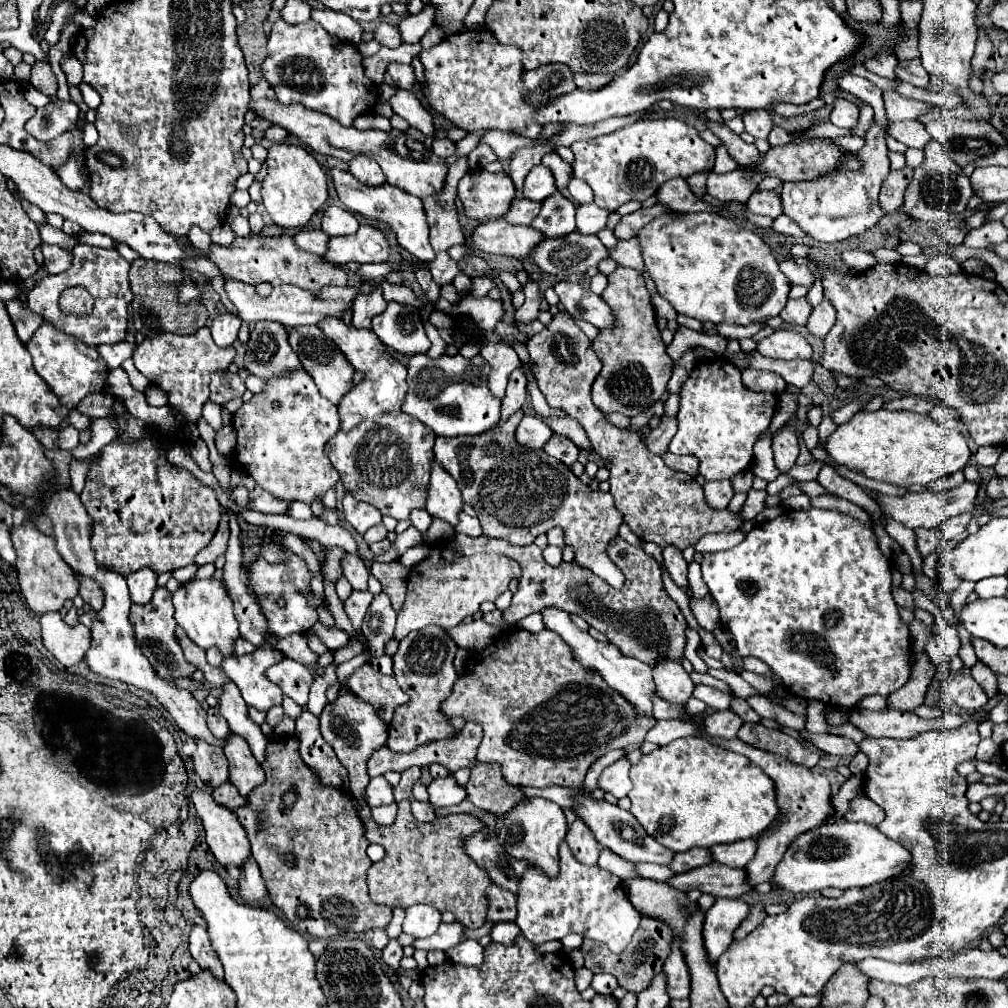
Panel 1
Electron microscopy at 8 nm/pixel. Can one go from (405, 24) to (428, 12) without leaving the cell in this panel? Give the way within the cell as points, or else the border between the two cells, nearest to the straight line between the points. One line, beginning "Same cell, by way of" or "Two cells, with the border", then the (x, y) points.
Same cell, by way of (406, 24)

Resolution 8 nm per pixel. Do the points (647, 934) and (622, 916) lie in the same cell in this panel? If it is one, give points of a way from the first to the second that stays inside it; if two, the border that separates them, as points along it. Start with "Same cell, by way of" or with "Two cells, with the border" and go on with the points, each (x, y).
Two cells, with the border (583, 938), (596, 940), (607, 945), (607, 948), (611, 949), (612, 953), (622, 953), (630, 944), (634, 933), (638, 930), (641, 916)

